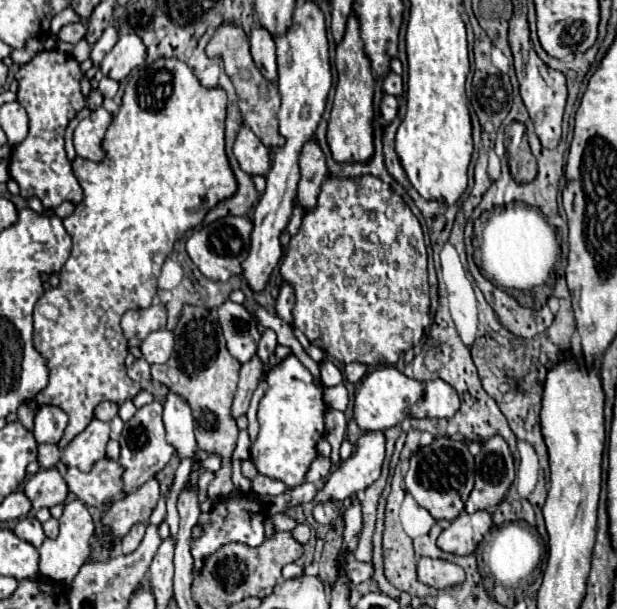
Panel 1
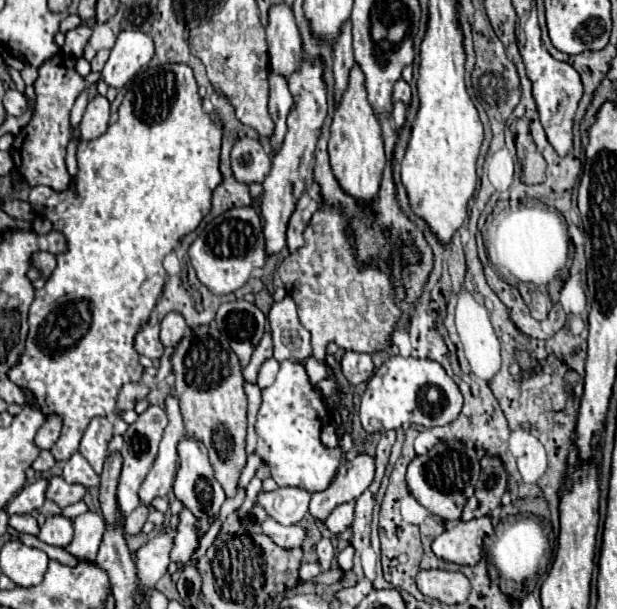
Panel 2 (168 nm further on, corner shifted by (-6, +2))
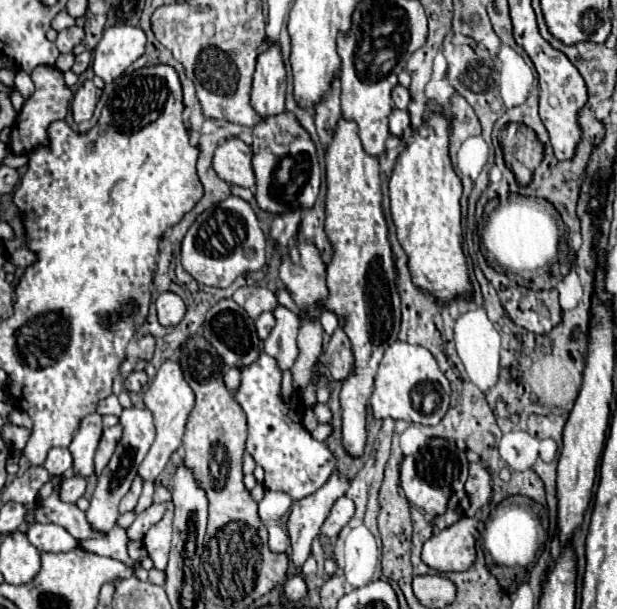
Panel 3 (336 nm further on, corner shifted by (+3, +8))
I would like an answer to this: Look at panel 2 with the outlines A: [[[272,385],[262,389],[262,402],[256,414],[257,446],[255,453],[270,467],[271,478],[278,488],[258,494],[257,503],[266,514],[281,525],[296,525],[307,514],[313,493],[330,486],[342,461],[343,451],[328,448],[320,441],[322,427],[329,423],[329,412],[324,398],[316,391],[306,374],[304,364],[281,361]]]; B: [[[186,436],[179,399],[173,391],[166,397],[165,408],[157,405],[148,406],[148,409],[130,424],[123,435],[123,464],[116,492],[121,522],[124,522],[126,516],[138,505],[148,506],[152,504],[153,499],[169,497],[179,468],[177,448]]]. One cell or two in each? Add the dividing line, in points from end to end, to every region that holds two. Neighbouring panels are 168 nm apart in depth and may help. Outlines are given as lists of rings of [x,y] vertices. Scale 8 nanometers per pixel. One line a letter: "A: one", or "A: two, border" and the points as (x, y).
A: two, border (278, 488), (282, 486), (298, 486), (305, 488), (311, 494)
B: two, border (165, 408), (167, 422), (158, 444), (156, 456), (138, 487), (138, 498), (141, 503)

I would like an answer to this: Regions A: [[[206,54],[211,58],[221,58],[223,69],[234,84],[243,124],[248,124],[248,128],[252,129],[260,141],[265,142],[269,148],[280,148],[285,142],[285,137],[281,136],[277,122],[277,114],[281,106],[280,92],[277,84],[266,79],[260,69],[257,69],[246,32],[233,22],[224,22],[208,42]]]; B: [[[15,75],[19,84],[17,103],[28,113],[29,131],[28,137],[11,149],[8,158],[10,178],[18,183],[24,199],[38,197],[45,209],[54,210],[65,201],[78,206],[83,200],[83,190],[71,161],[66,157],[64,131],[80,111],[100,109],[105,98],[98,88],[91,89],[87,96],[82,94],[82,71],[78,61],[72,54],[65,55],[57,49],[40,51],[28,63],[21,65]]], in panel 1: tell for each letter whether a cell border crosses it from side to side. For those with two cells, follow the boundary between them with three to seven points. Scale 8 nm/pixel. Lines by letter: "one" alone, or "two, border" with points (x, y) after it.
A: one
B: one

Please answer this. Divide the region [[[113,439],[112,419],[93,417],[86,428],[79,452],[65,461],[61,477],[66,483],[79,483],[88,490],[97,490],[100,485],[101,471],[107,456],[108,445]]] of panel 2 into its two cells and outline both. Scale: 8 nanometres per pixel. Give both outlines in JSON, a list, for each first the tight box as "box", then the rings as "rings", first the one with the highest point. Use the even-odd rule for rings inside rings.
[{"box":[79,416,112,474],"rings":[[[103,416],[93,417],[83,434],[79,453],[91,463],[96,474],[101,474],[103,471],[108,445],[112,439],[112,419]]]},{"box":[61,452,99,490],"rings":[[[79,452],[70,456],[70,458],[65,461],[63,468],[61,477],[66,483],[79,483],[83,485],[83,487],[88,488],[88,490],[93,490],[92,487],[94,487],[94,490],[99,488],[99,474],[94,472],[91,463]]]}]

